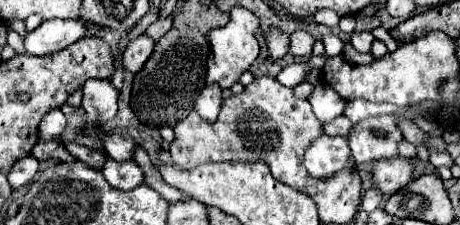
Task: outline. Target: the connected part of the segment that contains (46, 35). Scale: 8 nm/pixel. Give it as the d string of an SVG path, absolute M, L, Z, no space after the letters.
M81 19L43 21L35 31L25 35L25 49L29 55L51 55L69 47L87 35L87 27Z

